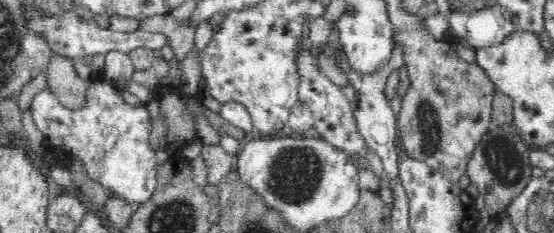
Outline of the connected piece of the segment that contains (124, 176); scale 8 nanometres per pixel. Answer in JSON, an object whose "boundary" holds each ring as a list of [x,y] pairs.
{"boundary":[[[110,51],[106,53],[104,68],[93,75],[93,83],[87,86],[85,95],[86,103],[80,103],[76,107],[68,107],[56,101],[50,90],[45,89],[38,92],[29,106],[32,110],[32,120],[36,124],[36,128],[44,134],[44,143],[48,151],[54,150],[58,155],[60,152],[66,153],[65,162],[78,158],[84,163],[86,174],[102,184],[110,196],[120,196],[126,201],[128,206],[144,206],[153,197],[157,188],[157,166],[156,154],[149,146],[151,131],[151,116],[145,108],[145,105],[133,107],[122,100],[122,92],[127,90],[128,84],[132,83],[132,74],[134,74],[135,66],[130,58],[129,53],[122,51]]]}

